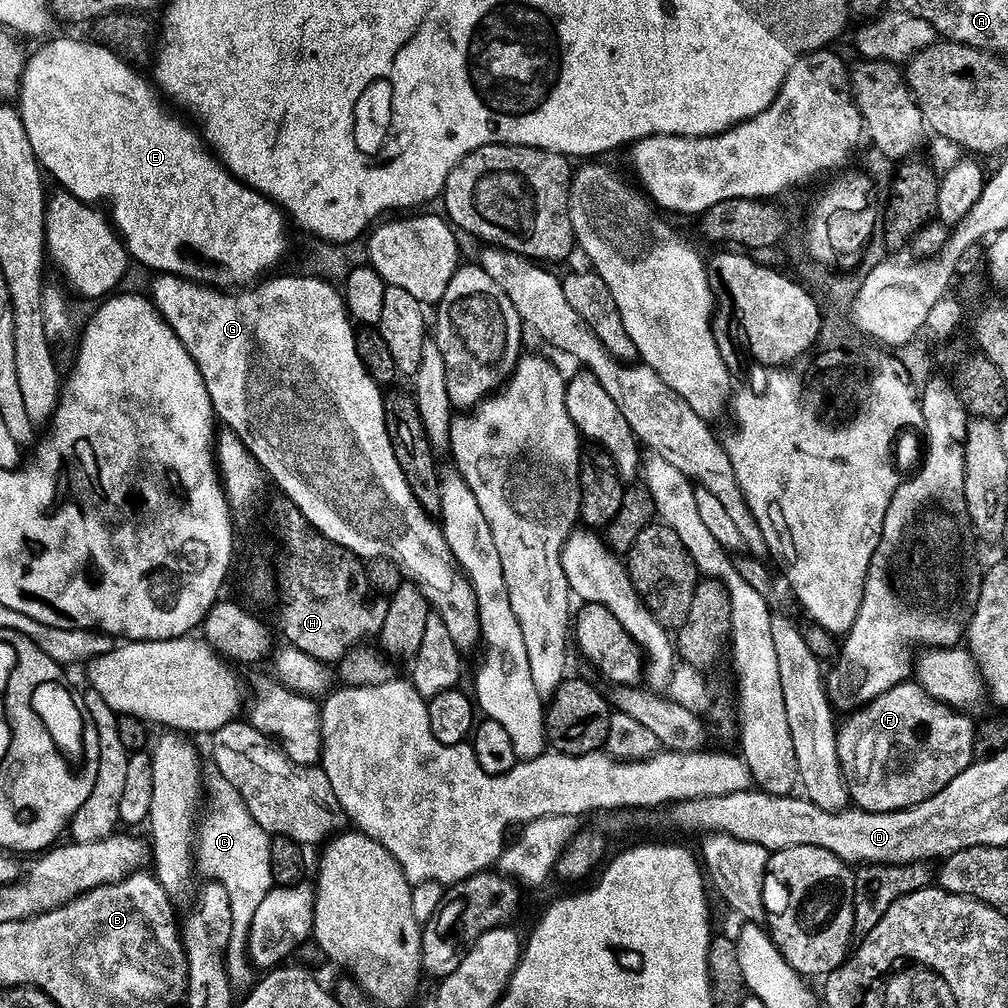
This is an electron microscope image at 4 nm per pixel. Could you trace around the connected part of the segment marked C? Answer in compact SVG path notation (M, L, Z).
M213 775L212 809L203 813L198 824L198 835L194 840L194 864L209 881L221 884L229 898L232 915L232 937L228 942L226 967L228 979L233 985L251 985L254 980L253 965L246 951L248 927L254 910L262 898L274 887L270 874L270 833L250 814L242 798L219 775Z

